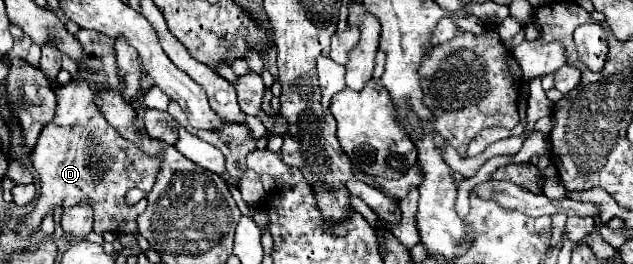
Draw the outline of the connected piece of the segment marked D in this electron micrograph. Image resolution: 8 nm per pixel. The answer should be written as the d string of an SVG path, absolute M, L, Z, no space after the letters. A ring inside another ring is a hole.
M79 30L77 40L83 44L83 60L85 66L79 68L79 82L69 82L67 86L59 88L57 94L57 112L55 118L43 126L41 136L33 148L31 164L35 174L39 176L41 192L35 204L35 210L25 218L25 222L17 228L17 232L27 238L33 234L43 216L55 206L75 206L83 200L91 200L95 210L95 232L119 232L119 234L137 234L137 216L147 208L147 198L139 200L135 206L125 204L125 194L131 188L139 188L149 192L155 184L155 172L159 166L159 158L143 156L135 144L123 140L115 128L111 128L105 116L99 112L95 104L95 86L119 86L121 80L115 72L115 54L109 36L103 36L95 30Z

